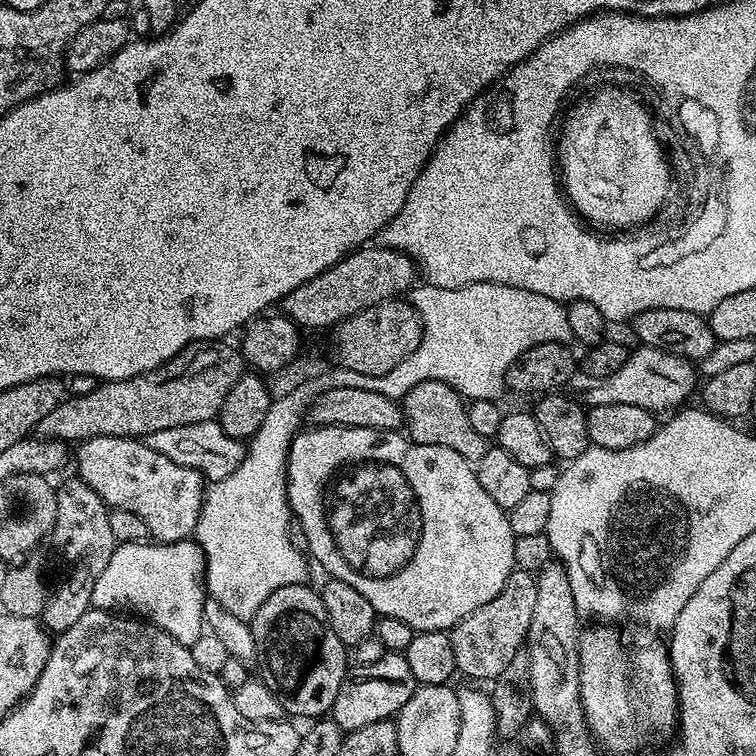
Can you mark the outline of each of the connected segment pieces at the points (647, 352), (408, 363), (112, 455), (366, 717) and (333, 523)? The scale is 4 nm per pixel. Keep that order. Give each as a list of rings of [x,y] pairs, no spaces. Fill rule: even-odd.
[[[636,346],[629,351],[618,374],[610,374],[606,379],[595,381],[591,386],[593,388],[589,390],[587,400],[589,405],[625,404],[642,406],[654,414],[668,411],[671,413],[691,401],[688,399],[691,398],[692,391],[695,388],[697,391],[698,388],[698,372],[693,361],[685,360],[683,356],[675,356],[657,348]]]
[[[420,282],[411,289],[410,302],[414,306],[414,310],[420,315],[420,321],[424,329],[422,330],[422,342],[418,342],[418,350],[414,350],[414,354],[410,354],[410,358],[406,358],[402,362],[398,362],[398,366],[394,366],[394,370],[386,370],[386,374],[378,374],[371,376],[370,374],[358,374],[349,368],[337,367],[336,380],[346,386],[358,386],[358,390],[378,390],[378,394],[386,394],[386,398],[399,401],[407,392],[414,390],[414,386],[418,386],[422,382],[446,382],[451,388],[457,389],[465,401],[473,400],[495,400],[501,399],[500,395],[505,395],[504,379],[506,378],[506,370],[510,368],[514,361],[520,357],[522,353],[530,349],[531,346],[538,346],[542,342],[558,342],[559,344],[568,344],[572,340],[572,331],[570,330],[570,322],[566,319],[566,307],[561,301],[554,298],[546,298],[546,294],[538,294],[534,290],[522,290],[514,286],[506,286],[505,284],[471,284],[470,286],[462,286],[454,290],[446,290],[439,288],[427,282]]]
[[[99,436],[83,441],[75,449],[74,460],[80,467],[79,479],[95,495],[101,496],[109,509],[130,510],[146,522],[149,537],[161,544],[189,539],[198,526],[204,505],[206,481],[192,468],[170,462],[166,454],[150,450],[143,439],[130,436]]]
[[[385,652],[378,662],[370,662],[370,666],[356,666],[342,682],[342,690],[338,690],[338,698],[334,698],[334,706],[330,713],[333,720],[344,734],[354,730],[362,730],[362,726],[370,726],[370,722],[382,722],[395,717],[396,713],[410,702],[418,685],[414,674],[410,674],[410,666],[406,666],[406,658],[398,652]]]
[[[322,424],[297,432],[288,448],[288,507],[294,520],[306,530],[311,559],[316,559],[331,579],[350,582],[350,586],[354,586],[354,590],[358,590],[358,594],[363,594],[366,602],[374,606],[377,617],[399,618],[416,632],[448,632],[455,628],[462,618],[474,614],[478,606],[486,606],[490,598],[498,598],[502,586],[506,586],[506,578],[510,578],[516,568],[516,536],[510,530],[508,513],[498,506],[498,502],[494,502],[494,498],[490,498],[490,494],[486,494],[486,490],[482,490],[482,482],[478,482],[475,467],[470,461],[462,458],[462,454],[454,454],[454,450],[446,450],[446,446],[416,444],[399,431],[383,432]]]

